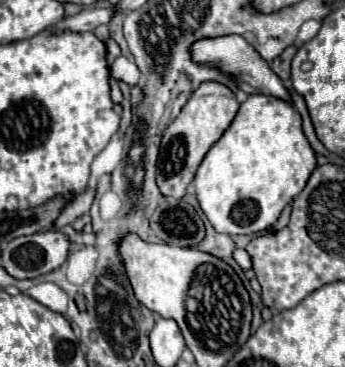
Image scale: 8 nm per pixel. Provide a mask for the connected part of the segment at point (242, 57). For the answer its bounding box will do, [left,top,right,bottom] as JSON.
[192,34,292,104]

